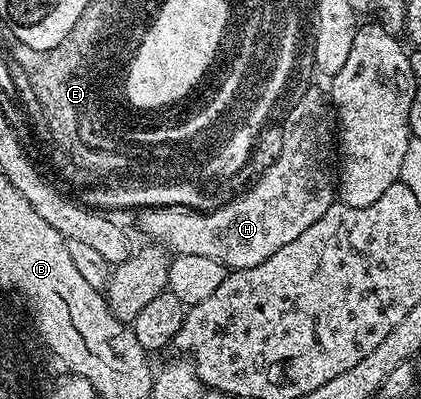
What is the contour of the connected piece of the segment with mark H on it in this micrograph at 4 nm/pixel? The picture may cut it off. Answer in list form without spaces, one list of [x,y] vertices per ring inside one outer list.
[[[307,89],[295,102],[291,105],[291,110],[287,113],[287,118],[283,121],[283,138],[279,141],[279,154],[271,161],[271,166],[260,175],[255,181],[252,189],[244,191],[240,197],[235,197],[232,201],[224,203],[220,209],[211,209],[208,213],[198,213],[198,208],[188,207],[185,205],[172,205],[168,203],[160,204],[159,209],[151,209],[143,217],[143,229],[152,237],[152,242],[158,243],[160,246],[166,247],[175,253],[184,253],[185,255],[205,255],[209,259],[217,259],[217,263],[221,263],[228,271],[232,269],[248,269],[249,267],[257,267],[257,263],[265,263],[265,259],[269,259],[269,255],[273,255],[277,251],[281,251],[281,247],[285,247],[285,243],[293,243],[293,239],[297,239],[297,235],[301,235],[301,231],[306,231],[309,227],[313,227],[313,223],[317,223],[317,219],[321,219],[321,215],[325,215],[325,211],[329,211],[331,205],[337,201],[337,169],[333,164],[333,129],[327,126],[327,117],[329,121],[329,105],[325,100],[325,93],[319,89]]]

